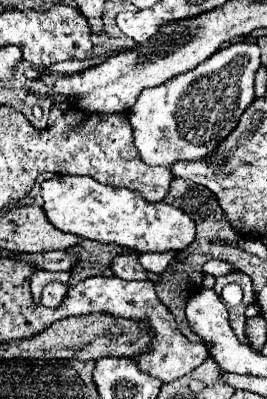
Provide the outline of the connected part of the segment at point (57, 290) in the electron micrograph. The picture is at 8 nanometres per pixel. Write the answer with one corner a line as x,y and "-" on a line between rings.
50,282
42,290
42,304
48,306
48,308
56,308
62,302
64,296
66,296
66,284

